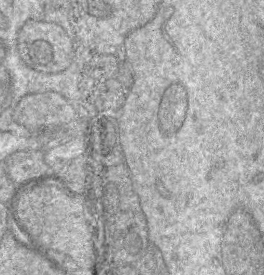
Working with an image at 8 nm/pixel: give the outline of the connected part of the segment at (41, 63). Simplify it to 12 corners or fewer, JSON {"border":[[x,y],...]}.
{"border":[[44,20],[20,29],[23,62],[60,73],[73,61],[65,30]]}

